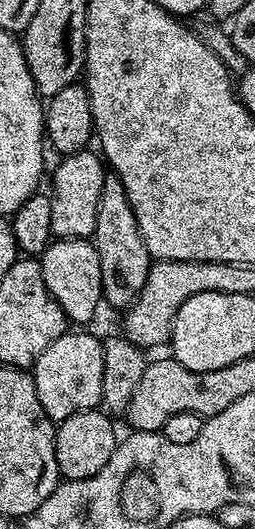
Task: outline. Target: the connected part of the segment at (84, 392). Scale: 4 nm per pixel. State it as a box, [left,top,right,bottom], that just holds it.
[31,332,103,424]

